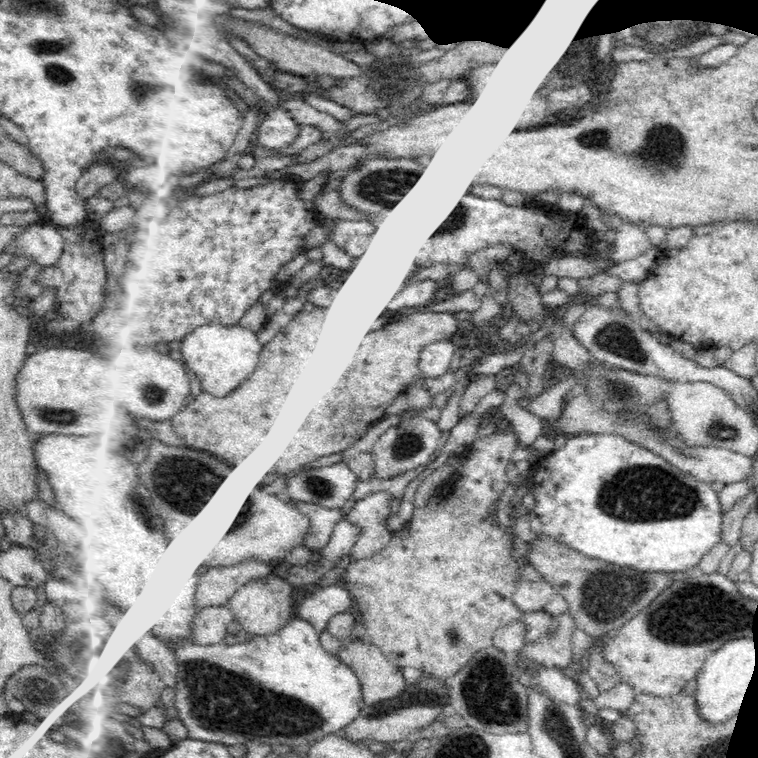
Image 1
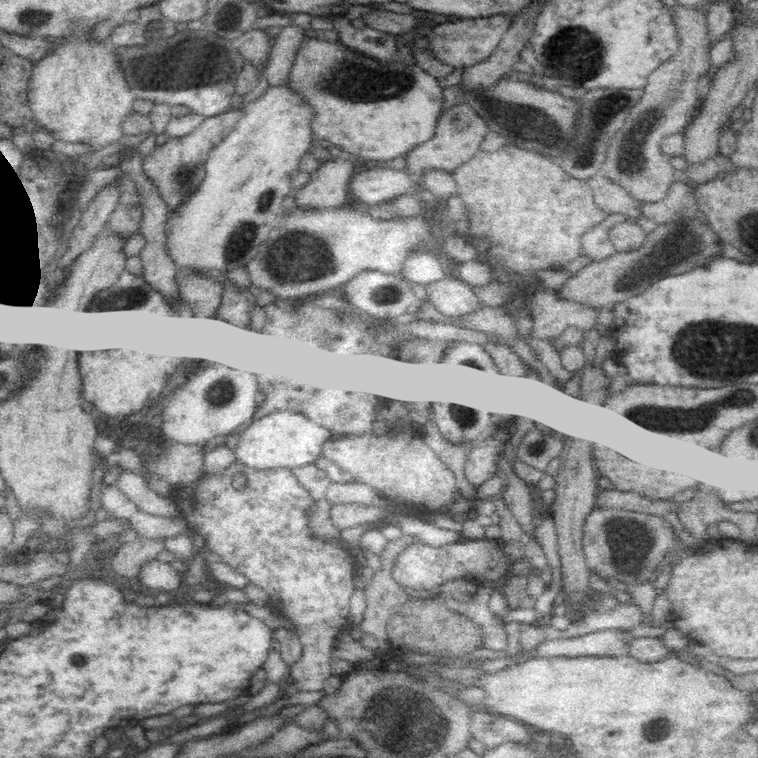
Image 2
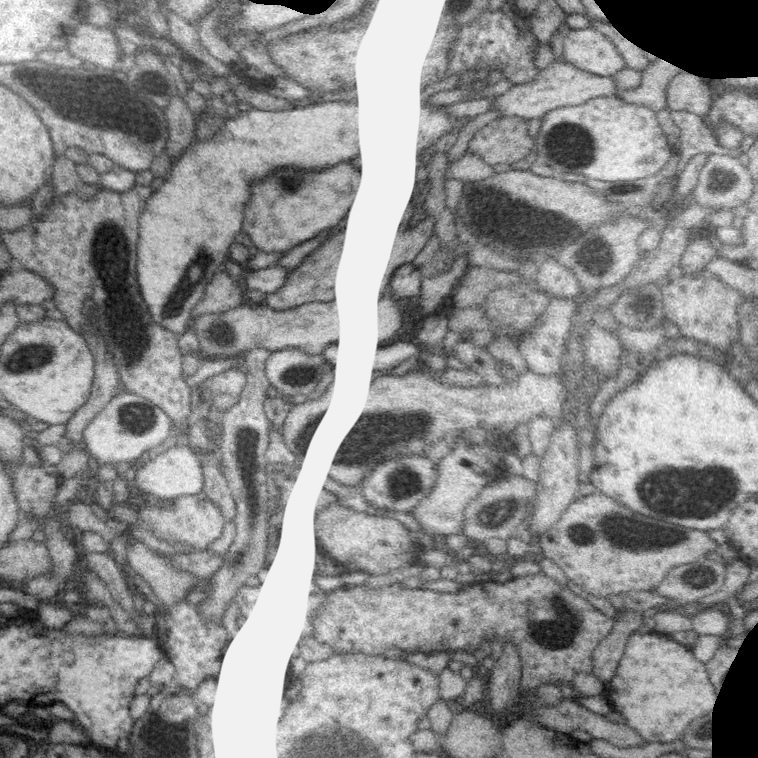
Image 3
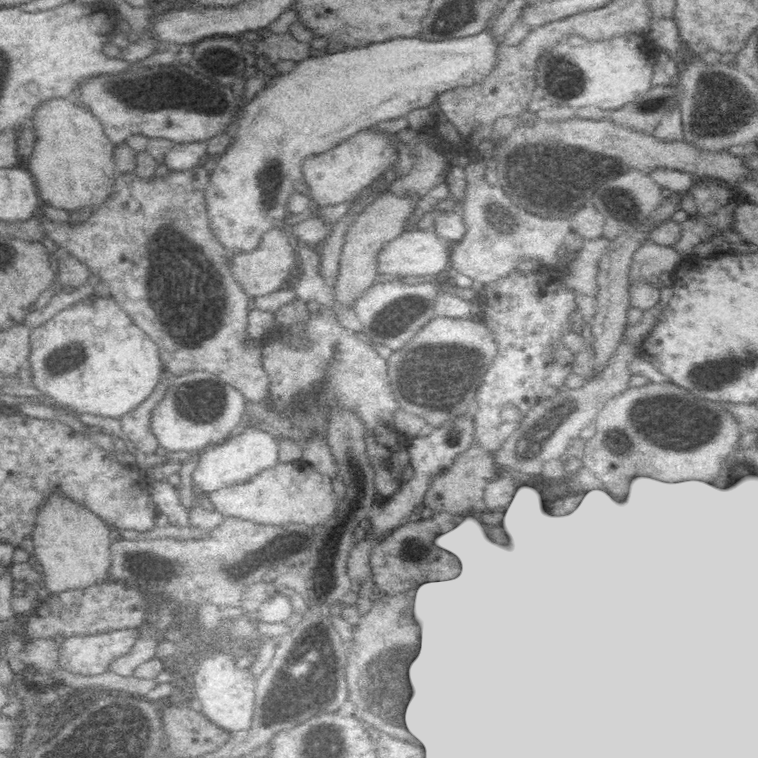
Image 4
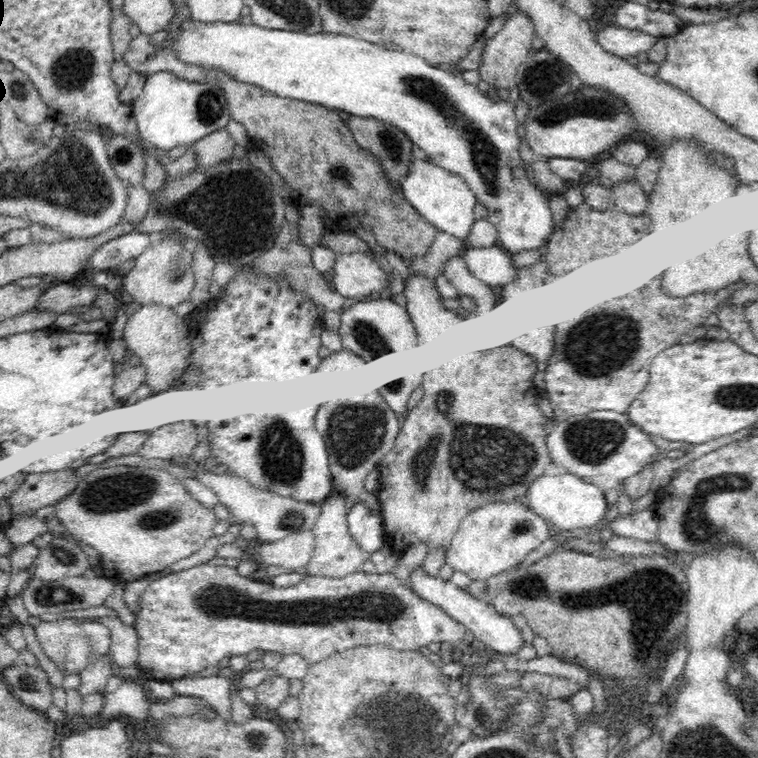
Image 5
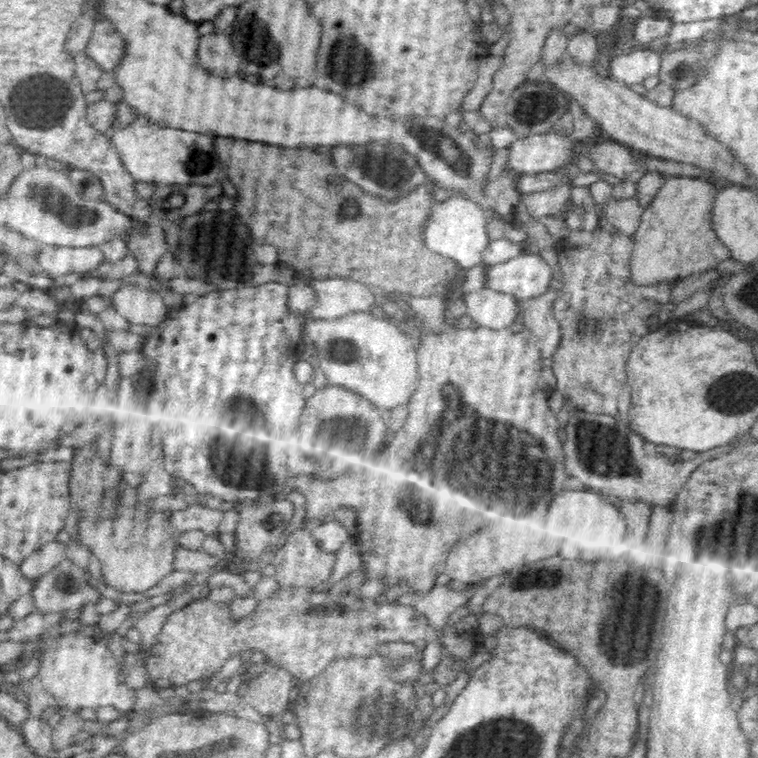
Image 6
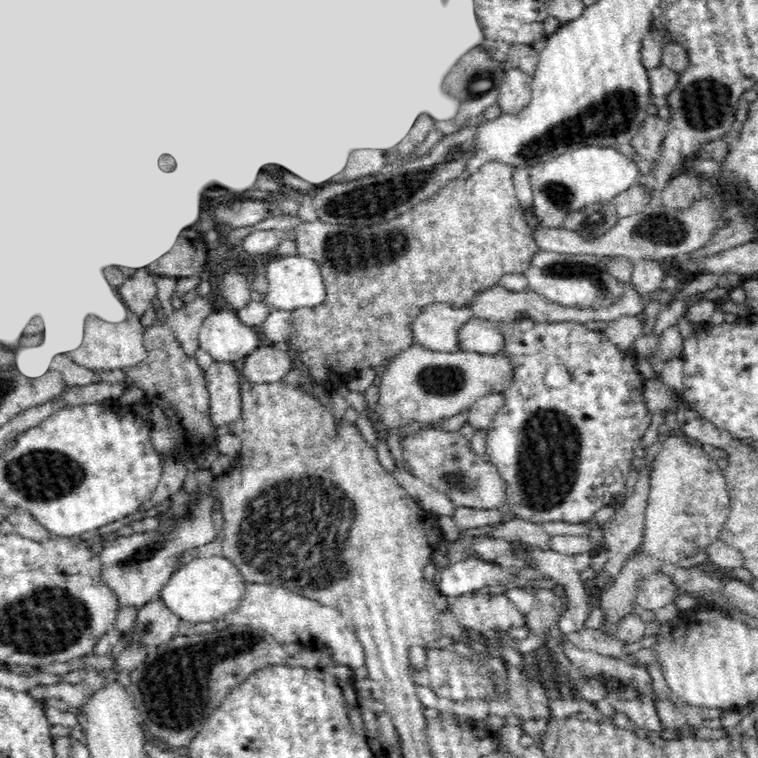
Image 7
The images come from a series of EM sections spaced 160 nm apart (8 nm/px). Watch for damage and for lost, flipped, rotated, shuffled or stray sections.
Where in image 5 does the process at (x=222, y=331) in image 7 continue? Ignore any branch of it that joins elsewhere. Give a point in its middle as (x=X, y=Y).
(x=493, y=267)

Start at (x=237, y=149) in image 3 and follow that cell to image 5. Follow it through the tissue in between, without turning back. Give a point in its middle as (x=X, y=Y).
(x=453, y=124)

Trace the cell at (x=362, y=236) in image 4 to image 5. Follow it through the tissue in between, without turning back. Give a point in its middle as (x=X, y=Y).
(x=435, y=471)

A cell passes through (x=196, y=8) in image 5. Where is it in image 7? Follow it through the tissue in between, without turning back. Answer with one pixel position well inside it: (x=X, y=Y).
(x=516, y=92)

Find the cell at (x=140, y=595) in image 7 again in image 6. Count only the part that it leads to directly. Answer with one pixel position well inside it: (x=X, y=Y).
(x=609, y=459)

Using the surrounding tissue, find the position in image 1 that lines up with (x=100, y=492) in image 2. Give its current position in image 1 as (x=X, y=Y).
(x=55, y=255)

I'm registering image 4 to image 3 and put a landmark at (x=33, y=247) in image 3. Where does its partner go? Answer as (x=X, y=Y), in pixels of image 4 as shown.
(x=87, y=220)

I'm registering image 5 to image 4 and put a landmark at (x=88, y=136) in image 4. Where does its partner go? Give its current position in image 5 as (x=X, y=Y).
(x=677, y=141)

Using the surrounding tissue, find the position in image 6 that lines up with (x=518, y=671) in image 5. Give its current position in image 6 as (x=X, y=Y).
(x=499, y=656)

